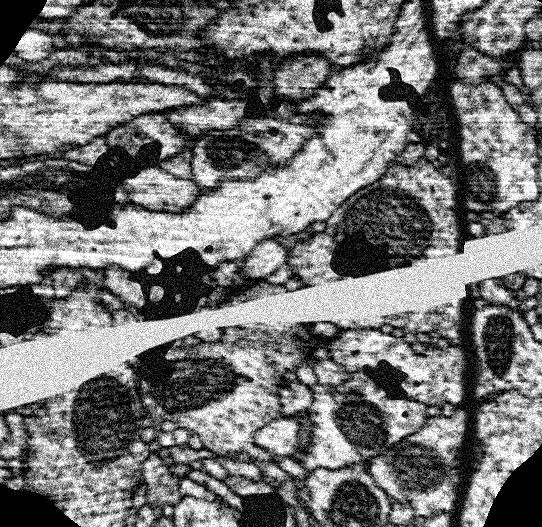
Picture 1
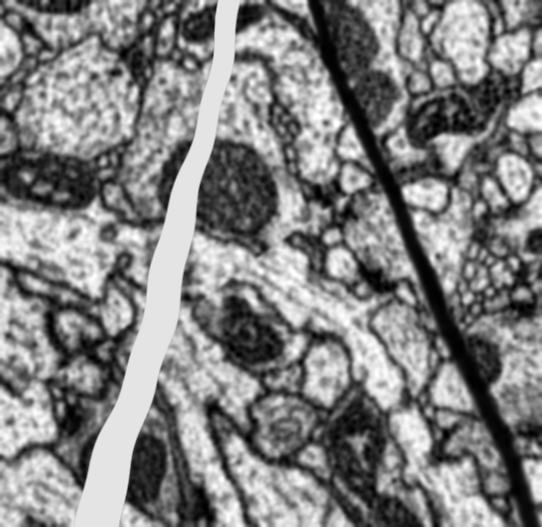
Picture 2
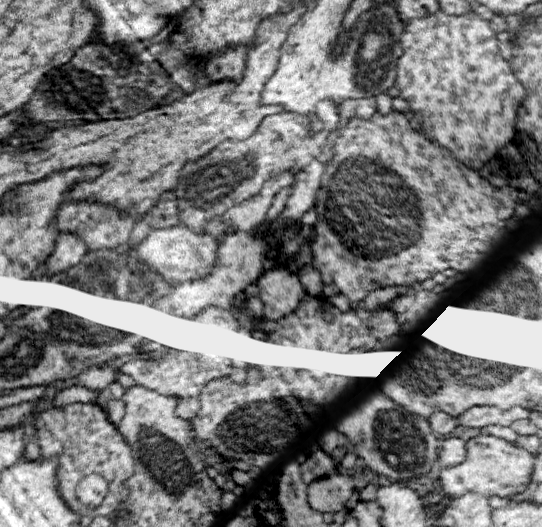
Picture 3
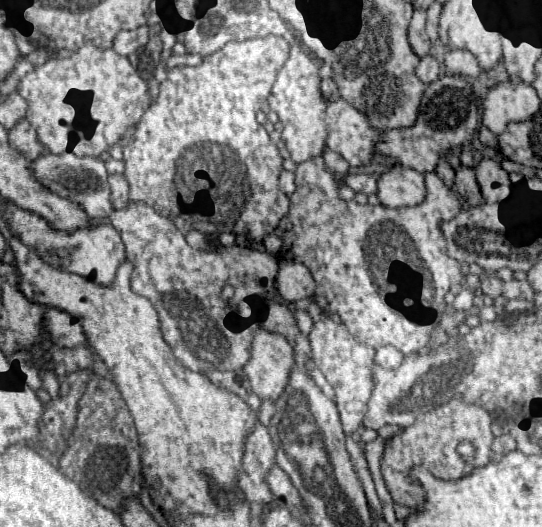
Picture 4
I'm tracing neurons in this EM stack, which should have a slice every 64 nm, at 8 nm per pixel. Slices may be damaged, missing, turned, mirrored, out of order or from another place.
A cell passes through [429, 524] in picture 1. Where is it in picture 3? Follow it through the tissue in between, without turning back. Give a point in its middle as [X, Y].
[479, 416]

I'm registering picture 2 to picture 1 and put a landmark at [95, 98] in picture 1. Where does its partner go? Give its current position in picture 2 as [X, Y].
[247, 479]

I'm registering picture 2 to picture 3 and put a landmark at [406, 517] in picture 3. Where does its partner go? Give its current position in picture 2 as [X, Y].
[535, 103]

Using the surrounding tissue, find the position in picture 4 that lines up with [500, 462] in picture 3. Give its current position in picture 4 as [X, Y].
[469, 14]

